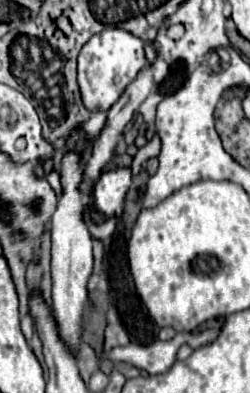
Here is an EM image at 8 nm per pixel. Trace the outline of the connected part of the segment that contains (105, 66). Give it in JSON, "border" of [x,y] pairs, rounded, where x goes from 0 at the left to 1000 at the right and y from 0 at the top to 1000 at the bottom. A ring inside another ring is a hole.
{"border":[[[424,74],[384,84],[320,130],[312,145],[312,216],[328,237],[328,257],[352,282],[424,282],[440,277],[504,216],[552,191],[552,181],[584,165],[576,104],[504,74]]]}

